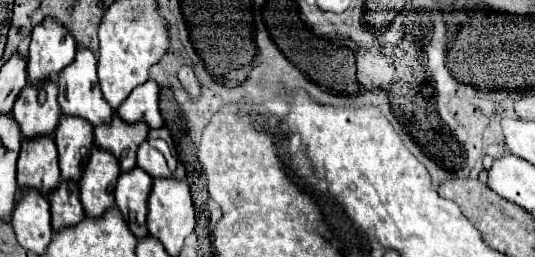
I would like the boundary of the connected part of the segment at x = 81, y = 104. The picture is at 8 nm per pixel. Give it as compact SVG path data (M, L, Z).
M79 49L75 55L75 61L65 67L65 71L59 73L57 77L57 87L59 87L59 105L63 115L71 115L71 117L81 117L85 121L89 121L91 125L109 125L113 121L113 109L109 107L109 103L105 103L101 91L99 91L99 83L97 83L97 59L91 51L87 49Z

